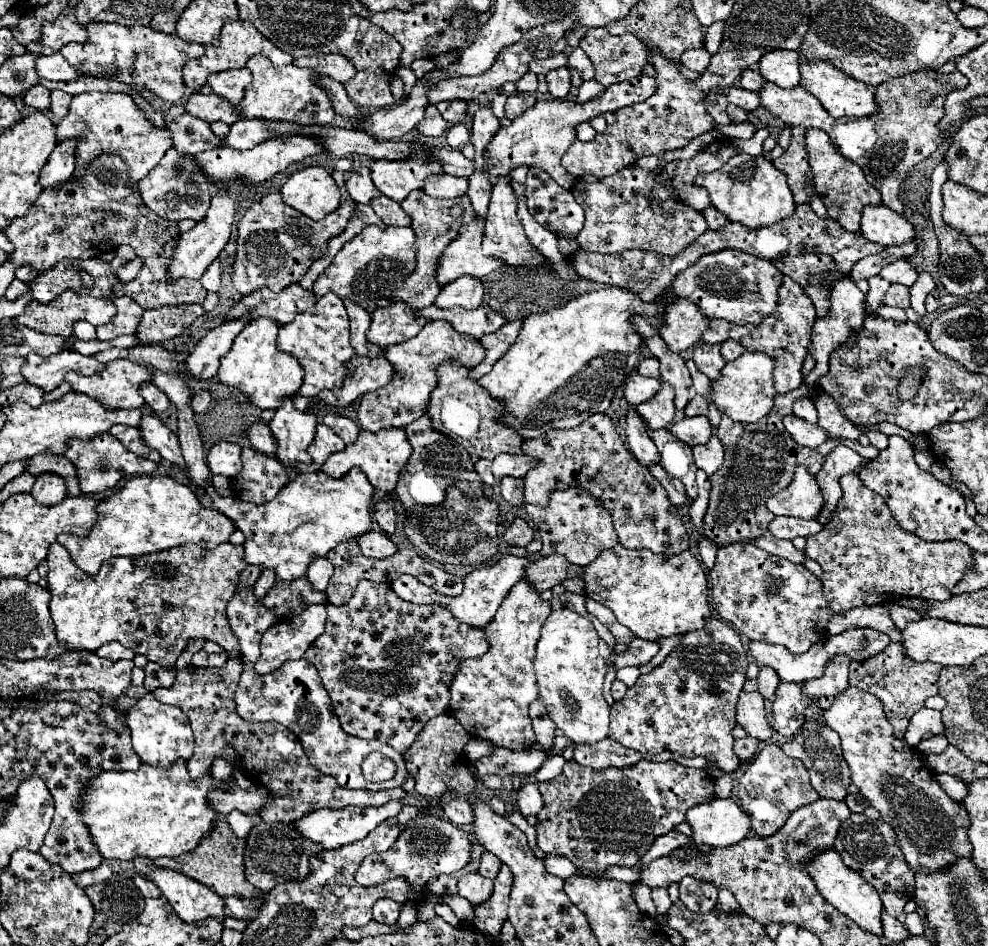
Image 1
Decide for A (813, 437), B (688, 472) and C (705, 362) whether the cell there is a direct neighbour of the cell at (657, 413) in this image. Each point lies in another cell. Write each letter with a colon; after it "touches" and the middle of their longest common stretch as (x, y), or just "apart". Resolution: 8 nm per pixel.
A: apart
B: touches (657, 429)
C: apart

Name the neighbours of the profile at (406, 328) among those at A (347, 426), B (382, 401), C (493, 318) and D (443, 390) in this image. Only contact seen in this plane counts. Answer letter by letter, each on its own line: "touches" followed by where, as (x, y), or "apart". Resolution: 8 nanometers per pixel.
A: apart
B: touches (408, 339)
C: touches (419, 316)
D: apart

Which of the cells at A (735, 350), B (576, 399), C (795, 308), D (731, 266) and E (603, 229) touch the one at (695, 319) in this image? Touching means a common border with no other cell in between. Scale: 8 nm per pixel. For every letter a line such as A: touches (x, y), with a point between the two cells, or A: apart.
A: apart
B: touches (665, 308)
C: touches (706, 330)
D: touches (694, 304)
E: apart

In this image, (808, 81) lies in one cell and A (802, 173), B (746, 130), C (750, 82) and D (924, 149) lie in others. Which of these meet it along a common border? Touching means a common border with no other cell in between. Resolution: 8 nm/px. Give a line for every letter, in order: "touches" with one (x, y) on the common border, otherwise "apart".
A: apart
B: apart
C: apart
D: touches (875, 102)

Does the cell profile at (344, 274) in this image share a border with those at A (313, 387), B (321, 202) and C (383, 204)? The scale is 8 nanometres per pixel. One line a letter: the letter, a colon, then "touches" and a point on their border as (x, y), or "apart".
A: touches (334, 294)
B: apart
C: touches (397, 225)

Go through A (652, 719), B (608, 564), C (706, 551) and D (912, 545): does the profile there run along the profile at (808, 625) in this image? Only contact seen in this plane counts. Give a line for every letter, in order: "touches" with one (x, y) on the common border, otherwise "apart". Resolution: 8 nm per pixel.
A: touches (732, 628)
B: touches (709, 590)
C: touches (715, 560)
D: touches (824, 597)

